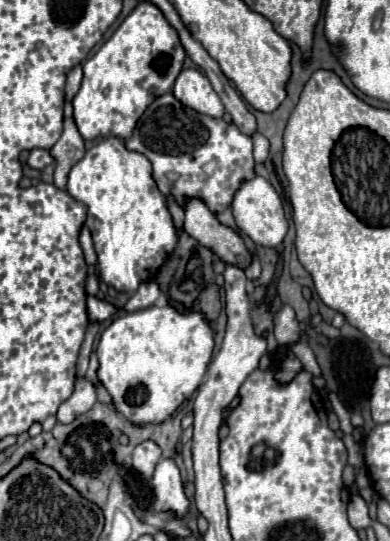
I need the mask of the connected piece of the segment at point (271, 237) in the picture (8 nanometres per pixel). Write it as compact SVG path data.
M254 175L248 181L242 181L234 199L232 199L232 215L242 233L246 233L256 245L264 247L276 247L282 243L282 239L288 233L288 221L284 217L282 201L276 193L276 189L260 175Z

